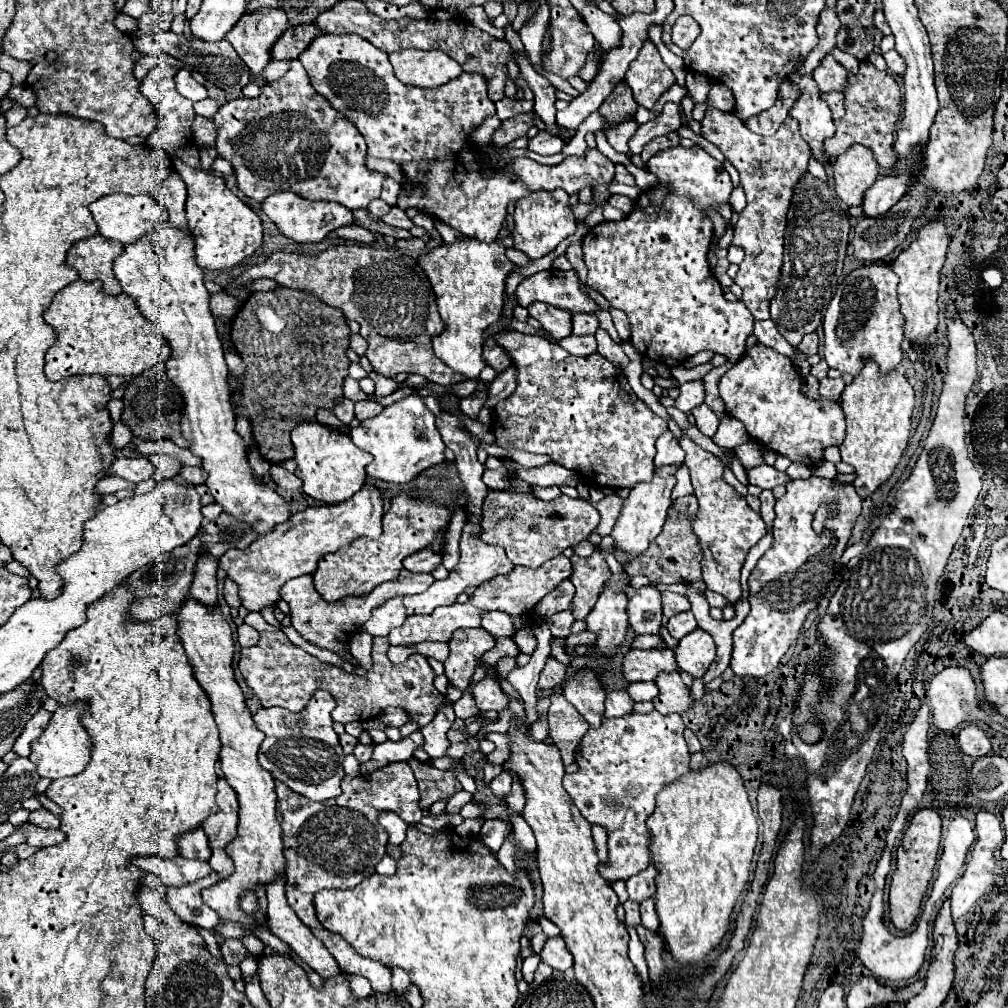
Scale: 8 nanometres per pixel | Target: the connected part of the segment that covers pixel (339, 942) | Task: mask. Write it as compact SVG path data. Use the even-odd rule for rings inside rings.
M406 761L390 763L370 775L342 779L342 795L336 799L328 799L322 803L308 801L306 797L290 791L280 781L276 781L278 795L278 821L282 825L284 837L284 855L288 861L288 881L286 881L286 897L298 919L310 927L314 937L318 937L326 949L334 955L342 971L350 971L352 975L362 975L372 983L372 989L378 993L390 993L390 969L362 957L348 945L348 941L324 929L316 917L314 895L320 889L350 889L360 881L370 877L376 871L378 861L386 853L388 833L378 823L378 815L382 811L392 811L406 823L418 823L422 819L422 809L418 805L420 793L414 773Z

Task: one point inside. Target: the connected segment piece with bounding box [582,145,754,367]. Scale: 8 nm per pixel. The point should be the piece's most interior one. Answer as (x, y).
(655, 270)

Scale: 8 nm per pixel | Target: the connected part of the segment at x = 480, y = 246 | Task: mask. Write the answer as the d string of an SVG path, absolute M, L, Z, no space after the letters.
M460 239L452 245L442 243L420 253L418 263L432 283L440 317L446 323L446 331L432 339L434 351L450 369L468 379L476 379L486 367L482 361L482 333L488 325L498 321L504 309L506 277L512 273L514 263L506 257L506 247L502 243L482 243L474 239Z

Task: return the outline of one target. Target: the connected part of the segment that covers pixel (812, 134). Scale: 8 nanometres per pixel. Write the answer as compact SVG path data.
M792 73L790 81L800 89L800 97L790 109L790 117L794 117L800 125L800 135L808 141L812 153L820 163L826 161L822 139L832 137L834 121L828 105L820 99L820 91L812 79L812 75Z

